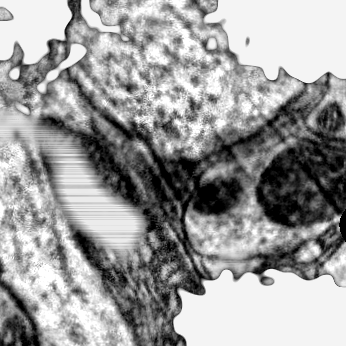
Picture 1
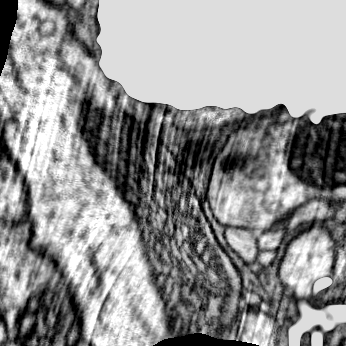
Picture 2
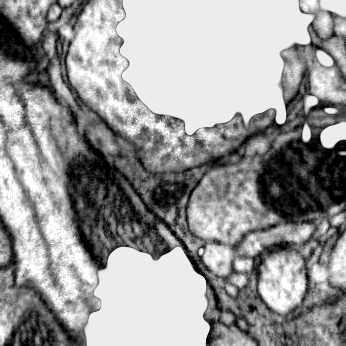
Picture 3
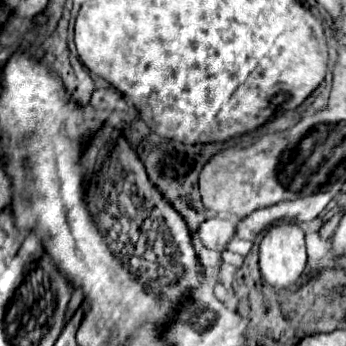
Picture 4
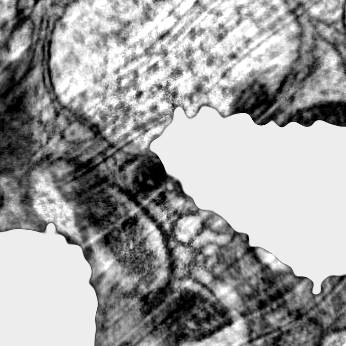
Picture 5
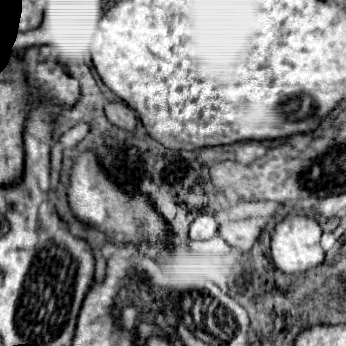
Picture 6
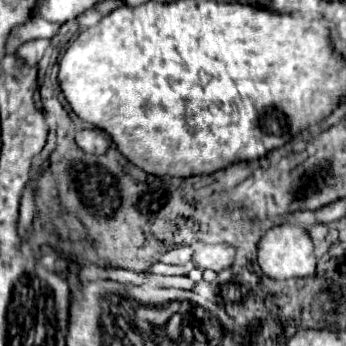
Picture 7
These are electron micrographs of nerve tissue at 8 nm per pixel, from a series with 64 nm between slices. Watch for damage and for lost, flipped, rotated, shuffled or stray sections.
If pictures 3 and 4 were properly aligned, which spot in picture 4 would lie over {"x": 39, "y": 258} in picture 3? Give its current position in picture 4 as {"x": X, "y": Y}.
{"x": 35, "y": 214}

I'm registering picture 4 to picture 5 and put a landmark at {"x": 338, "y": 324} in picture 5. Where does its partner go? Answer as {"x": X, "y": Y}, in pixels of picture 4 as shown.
{"x": 307, "y": 325}

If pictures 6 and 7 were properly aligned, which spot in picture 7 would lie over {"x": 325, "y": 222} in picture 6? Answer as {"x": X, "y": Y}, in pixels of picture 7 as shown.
{"x": 314, "y": 238}

